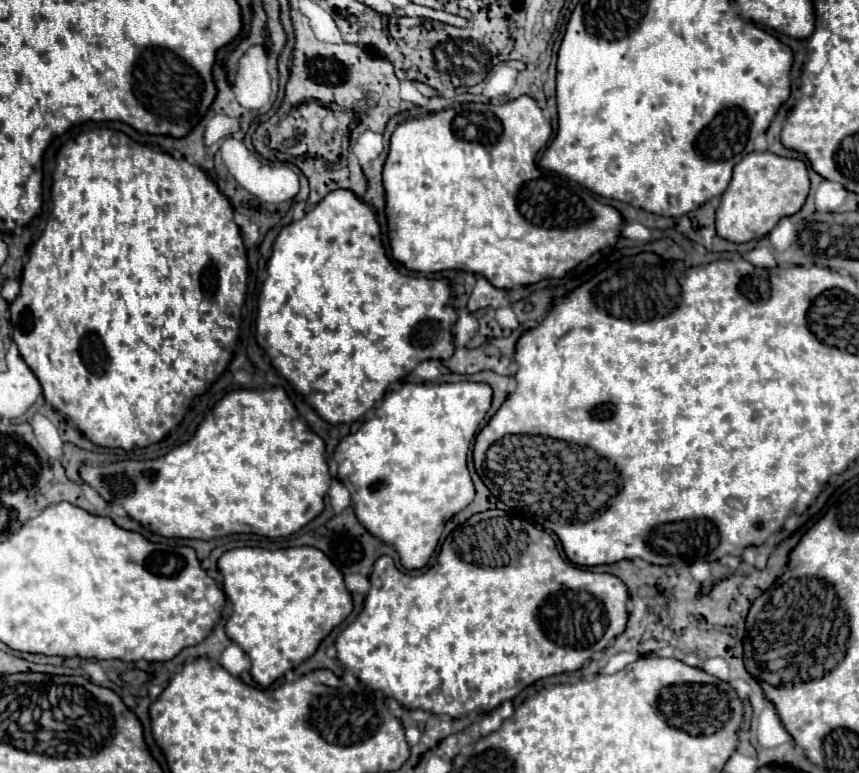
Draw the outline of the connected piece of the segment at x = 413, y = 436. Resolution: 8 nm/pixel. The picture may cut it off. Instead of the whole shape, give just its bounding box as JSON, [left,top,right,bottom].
[333,382,491,568]

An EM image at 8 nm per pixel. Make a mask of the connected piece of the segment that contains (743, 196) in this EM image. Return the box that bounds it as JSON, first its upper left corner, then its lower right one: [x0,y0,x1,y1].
[717,152,809,242]

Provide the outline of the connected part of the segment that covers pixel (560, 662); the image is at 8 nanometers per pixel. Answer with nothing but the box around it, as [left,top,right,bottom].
[335,510,627,718]

